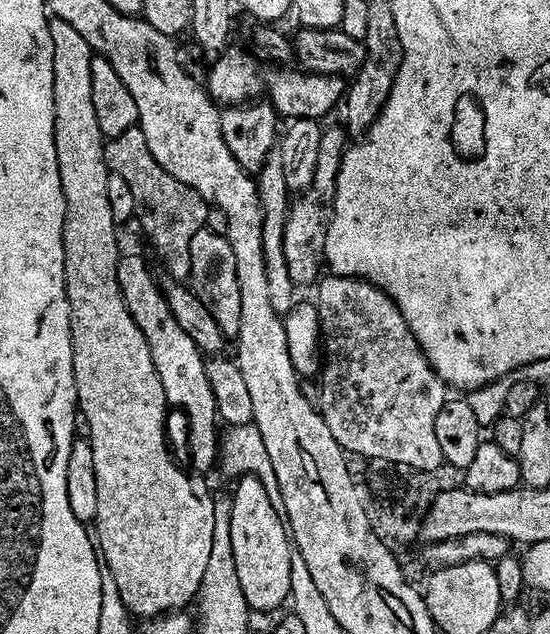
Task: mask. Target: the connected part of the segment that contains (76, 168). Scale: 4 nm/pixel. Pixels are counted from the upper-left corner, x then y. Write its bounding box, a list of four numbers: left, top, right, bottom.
[51,20,215,618]

